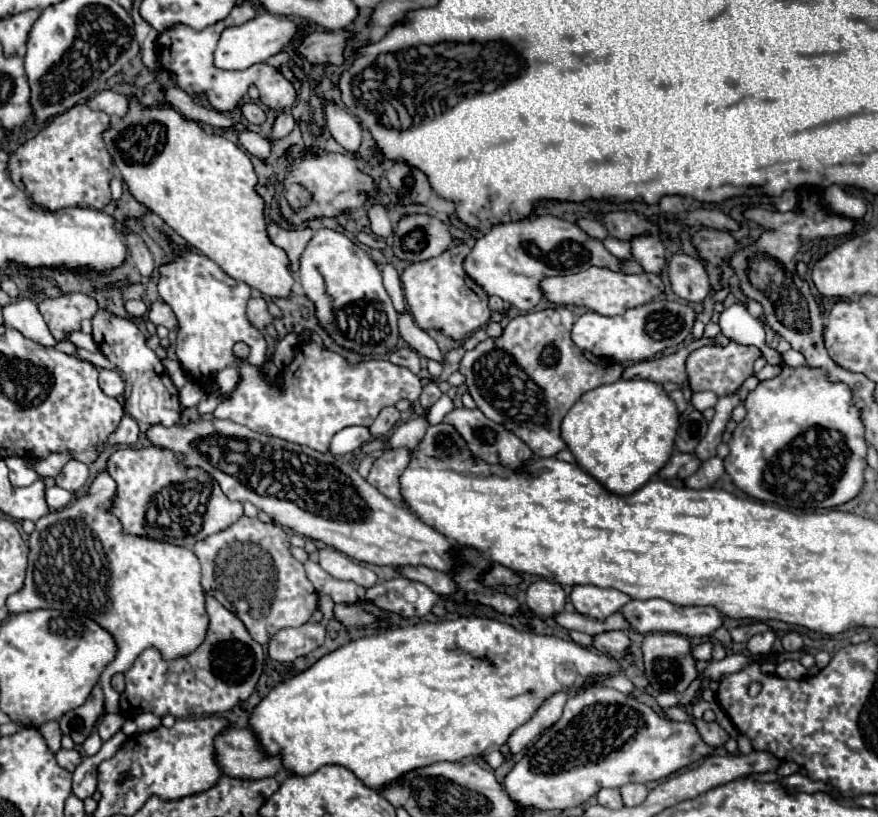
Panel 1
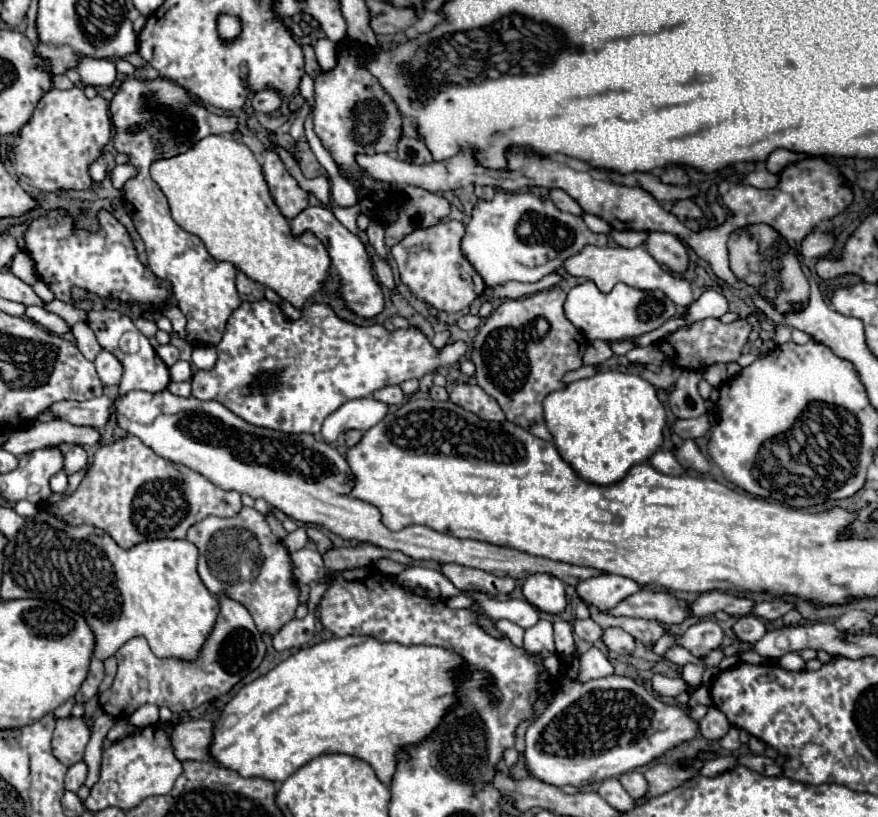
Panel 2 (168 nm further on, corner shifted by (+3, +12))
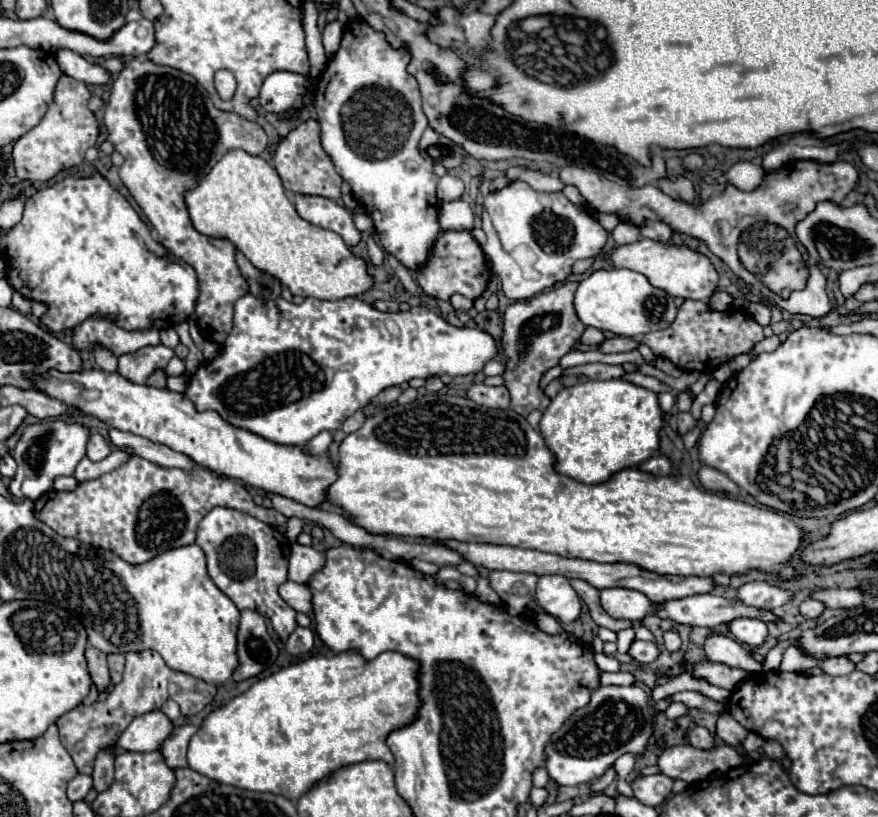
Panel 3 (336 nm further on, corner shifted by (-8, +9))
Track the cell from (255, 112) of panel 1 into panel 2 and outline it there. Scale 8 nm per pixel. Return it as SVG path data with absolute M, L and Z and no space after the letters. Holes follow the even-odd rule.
M260 90L252 96L252 108L264 114L272 114L276 108L280 108L280 102L282 96L276 90Z

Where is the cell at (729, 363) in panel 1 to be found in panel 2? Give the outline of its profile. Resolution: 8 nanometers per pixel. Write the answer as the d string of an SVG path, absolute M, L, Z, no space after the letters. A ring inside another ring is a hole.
M706 318L706 320L694 322L690 328L678 328L674 334L664 338L658 346L668 358L674 358L680 368L704 370L718 362L724 362L724 364L736 362L738 356L742 354L742 346L746 344L750 332L752 332L752 326L746 320L734 320L730 324L722 324L720 320Z

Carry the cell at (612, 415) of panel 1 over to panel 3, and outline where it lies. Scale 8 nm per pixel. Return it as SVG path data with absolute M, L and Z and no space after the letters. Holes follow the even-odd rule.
M623 379L583 381L561 389L539 421L549 451L555 457L555 471L581 483L603 483L625 467L637 467L659 449L663 413L657 395Z

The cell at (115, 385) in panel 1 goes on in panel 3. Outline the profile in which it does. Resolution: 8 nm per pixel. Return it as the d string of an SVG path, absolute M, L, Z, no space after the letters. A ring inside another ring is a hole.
M165 345L143 347L141 351L121 355L117 371L133 383L145 383L151 373L155 373L157 369L165 369L174 355L174 350Z

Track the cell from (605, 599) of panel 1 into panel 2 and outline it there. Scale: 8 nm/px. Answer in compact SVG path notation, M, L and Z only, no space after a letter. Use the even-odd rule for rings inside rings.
M598 574L588 580L582 580L576 584L576 594L590 606L596 606L598 610L614 608L620 600L626 596L638 592L640 586L624 576L616 574Z

